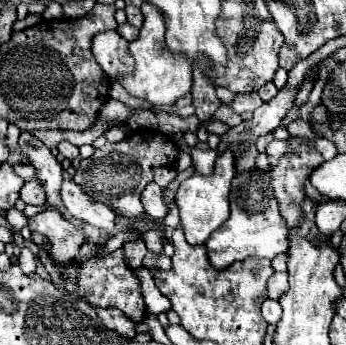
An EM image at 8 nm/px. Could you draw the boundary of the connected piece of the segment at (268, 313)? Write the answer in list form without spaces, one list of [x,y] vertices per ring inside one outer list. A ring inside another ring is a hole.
[[[264,300],[262,302],[262,316],[268,324],[276,324],[280,318],[282,318],[282,308],[280,308],[280,302],[276,300]]]

